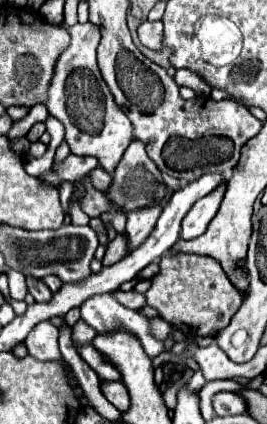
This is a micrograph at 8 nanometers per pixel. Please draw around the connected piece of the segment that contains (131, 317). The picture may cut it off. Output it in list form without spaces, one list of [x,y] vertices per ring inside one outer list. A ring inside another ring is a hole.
[[[93,295],[93,299],[87,299],[81,305],[81,321],[85,321],[89,327],[95,329],[97,335],[113,333],[117,329],[129,331],[133,337],[139,339],[143,351],[153,359],[161,353],[167,353],[171,349],[165,347],[163,339],[157,339],[151,329],[151,319],[145,317],[139,311],[131,311],[123,307],[113,295]]]

